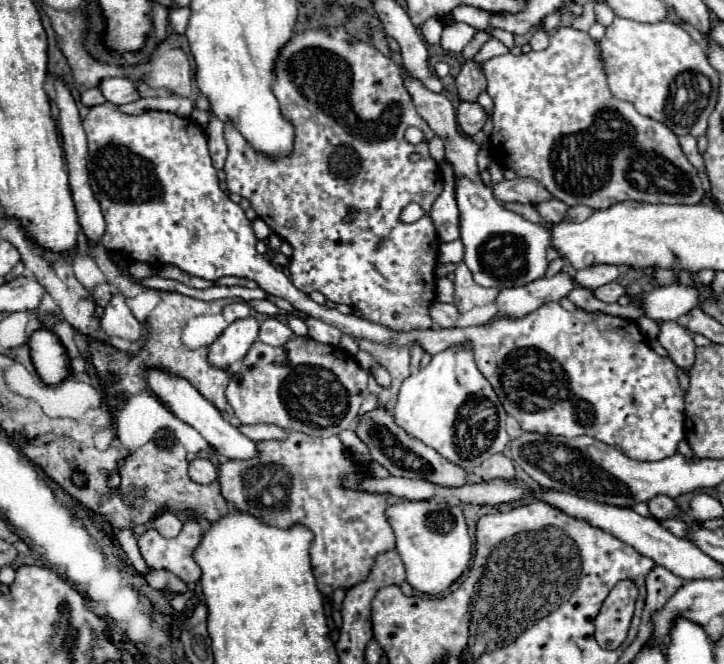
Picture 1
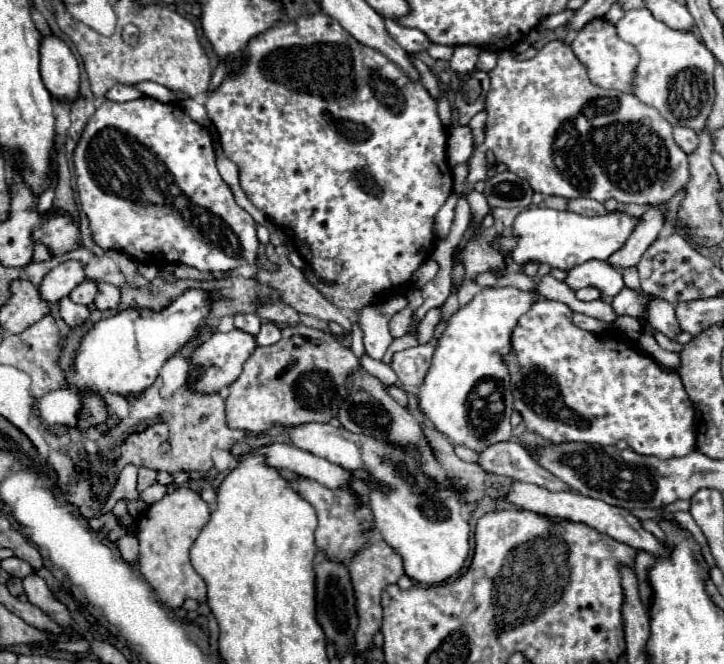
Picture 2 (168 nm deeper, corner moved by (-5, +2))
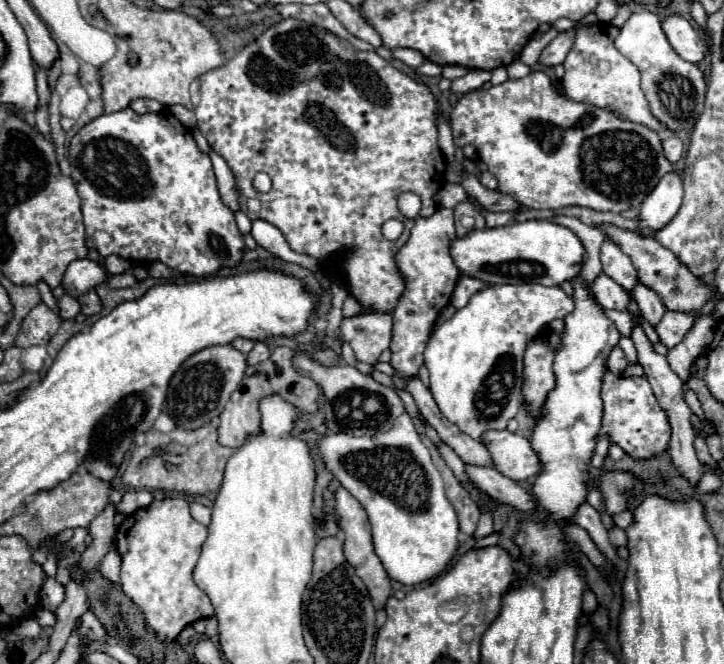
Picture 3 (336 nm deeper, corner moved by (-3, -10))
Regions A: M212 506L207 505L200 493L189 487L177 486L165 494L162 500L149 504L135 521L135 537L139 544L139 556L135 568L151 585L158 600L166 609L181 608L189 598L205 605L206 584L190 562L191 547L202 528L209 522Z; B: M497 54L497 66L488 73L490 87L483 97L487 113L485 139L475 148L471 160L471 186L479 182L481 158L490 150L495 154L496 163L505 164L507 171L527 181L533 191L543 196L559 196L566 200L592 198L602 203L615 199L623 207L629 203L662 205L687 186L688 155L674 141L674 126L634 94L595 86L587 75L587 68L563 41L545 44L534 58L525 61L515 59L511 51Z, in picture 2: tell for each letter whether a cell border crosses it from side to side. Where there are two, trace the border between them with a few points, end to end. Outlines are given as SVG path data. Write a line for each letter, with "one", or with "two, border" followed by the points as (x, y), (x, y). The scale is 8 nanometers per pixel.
A: one
B: one

